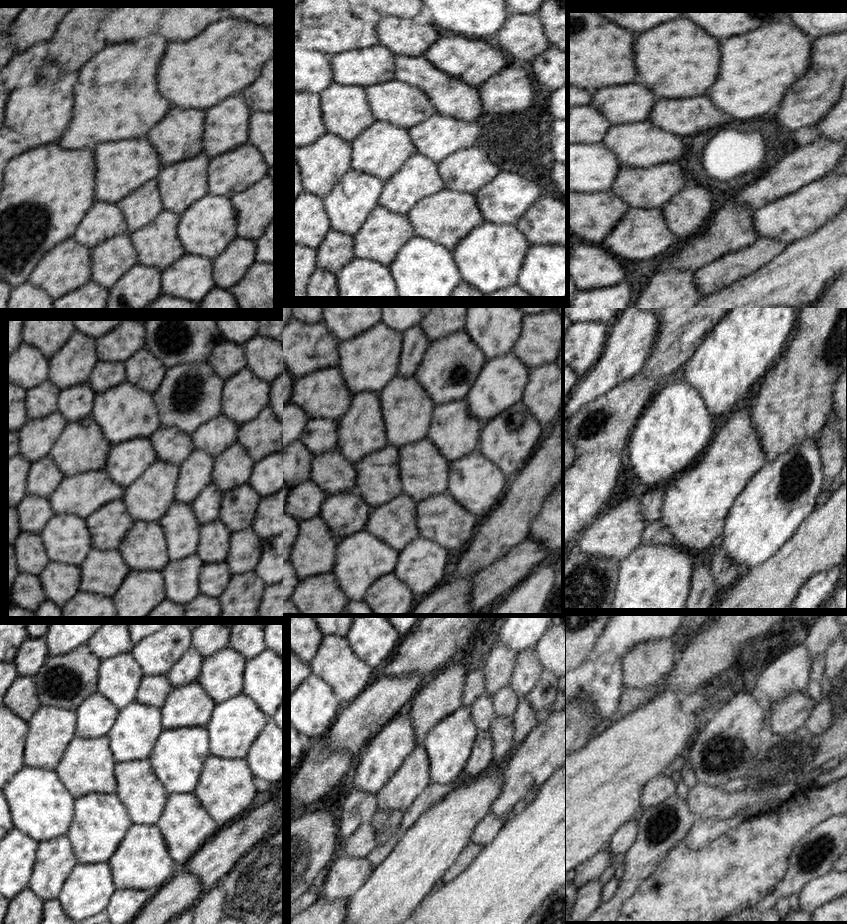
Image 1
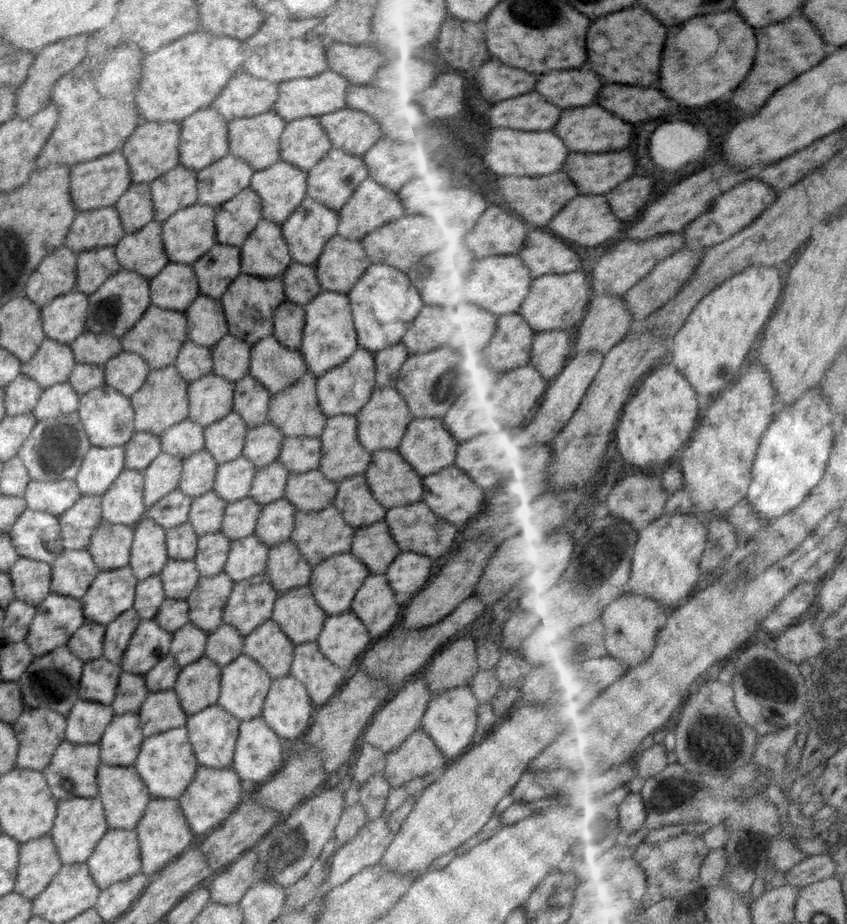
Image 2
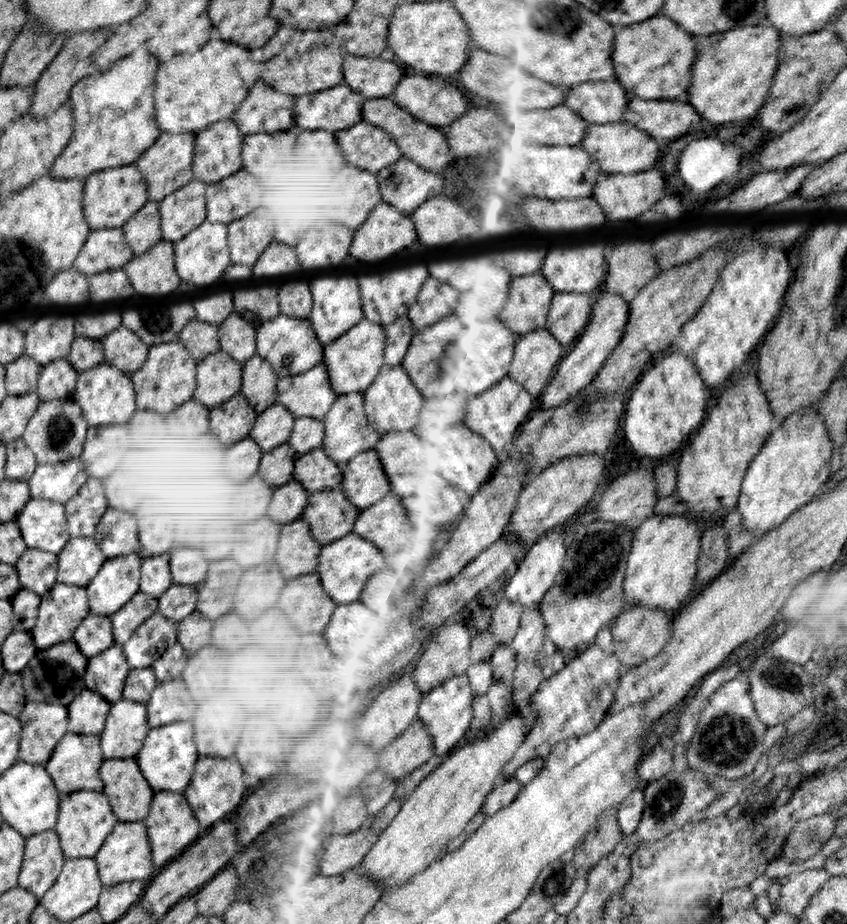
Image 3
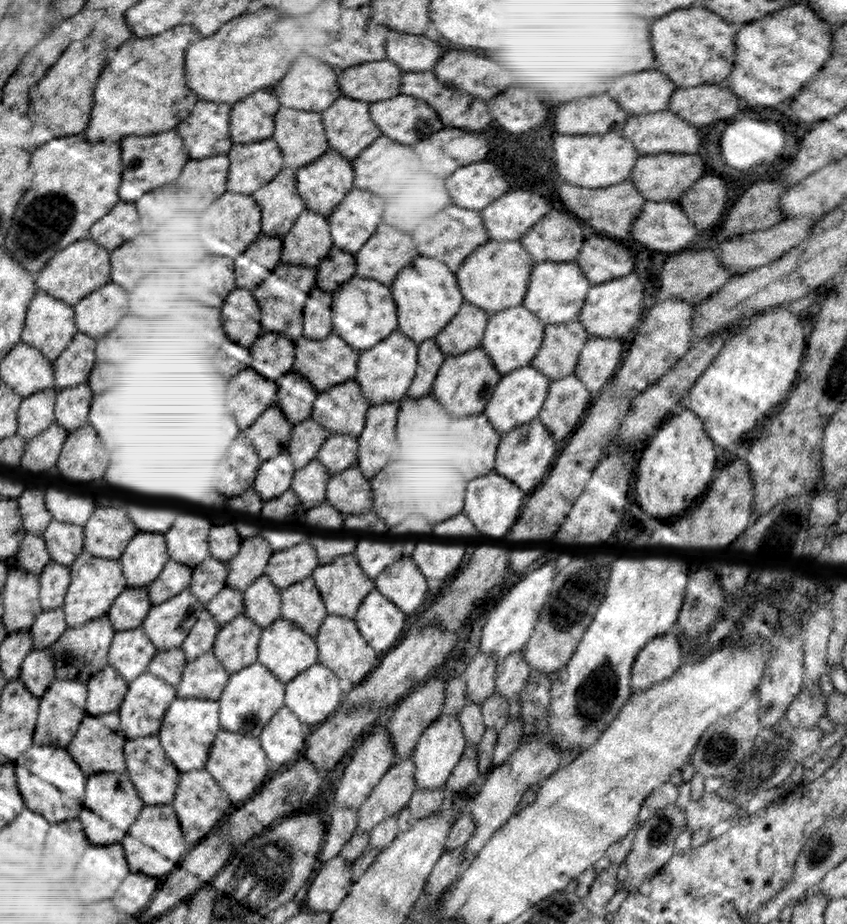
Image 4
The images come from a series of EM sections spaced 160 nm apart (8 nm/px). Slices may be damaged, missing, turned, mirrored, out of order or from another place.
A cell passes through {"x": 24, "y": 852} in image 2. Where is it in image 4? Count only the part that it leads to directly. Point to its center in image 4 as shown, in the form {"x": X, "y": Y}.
{"x": 67, "y": 842}

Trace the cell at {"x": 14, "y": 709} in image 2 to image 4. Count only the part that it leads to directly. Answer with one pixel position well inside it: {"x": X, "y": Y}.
{"x": 38, "y": 671}

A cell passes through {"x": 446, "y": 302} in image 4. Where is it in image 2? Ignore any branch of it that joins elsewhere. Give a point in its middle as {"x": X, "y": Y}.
{"x": 384, "y": 304}

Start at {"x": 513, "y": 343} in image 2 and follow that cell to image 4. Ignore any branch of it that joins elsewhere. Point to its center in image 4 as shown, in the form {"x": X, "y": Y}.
{"x": 563, "y": 343}

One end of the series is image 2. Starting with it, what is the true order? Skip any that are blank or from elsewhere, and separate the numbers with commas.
2, 3, 1, 4

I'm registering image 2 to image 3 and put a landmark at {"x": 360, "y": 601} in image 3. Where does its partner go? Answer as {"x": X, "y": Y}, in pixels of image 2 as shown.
{"x": 363, "y": 611}

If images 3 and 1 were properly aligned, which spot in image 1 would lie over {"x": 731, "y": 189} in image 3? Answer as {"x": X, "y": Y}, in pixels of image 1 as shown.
{"x": 730, "y": 183}

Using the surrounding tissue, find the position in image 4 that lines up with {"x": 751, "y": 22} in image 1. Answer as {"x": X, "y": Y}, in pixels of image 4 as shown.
{"x": 746, "y": 14}

